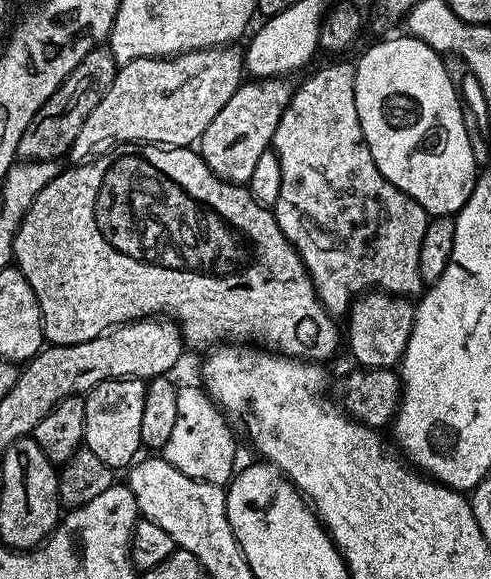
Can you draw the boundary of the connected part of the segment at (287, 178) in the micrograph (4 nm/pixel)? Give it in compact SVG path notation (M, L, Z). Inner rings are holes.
M352 62L329 63L301 84L298 82L287 109L283 109L283 117L279 117L271 144L283 173L279 201L275 205L277 224L305 262L322 307L334 317L344 316L354 299L367 291L387 291L390 295L406 297L422 294L419 249L431 218L419 201L395 189L379 173L379 165L375 165L375 157L367 149L363 125L359 125L359 109L355 109L356 72Z

